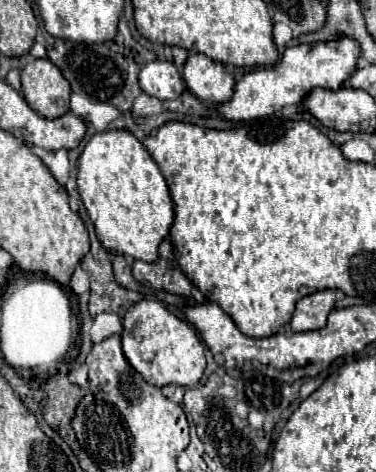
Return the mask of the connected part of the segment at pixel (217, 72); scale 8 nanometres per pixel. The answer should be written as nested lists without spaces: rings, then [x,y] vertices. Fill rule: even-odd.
[[[192,52],[184,64],[182,80],[188,90],[202,102],[226,102],[232,96],[234,78],[226,68],[206,54]]]

